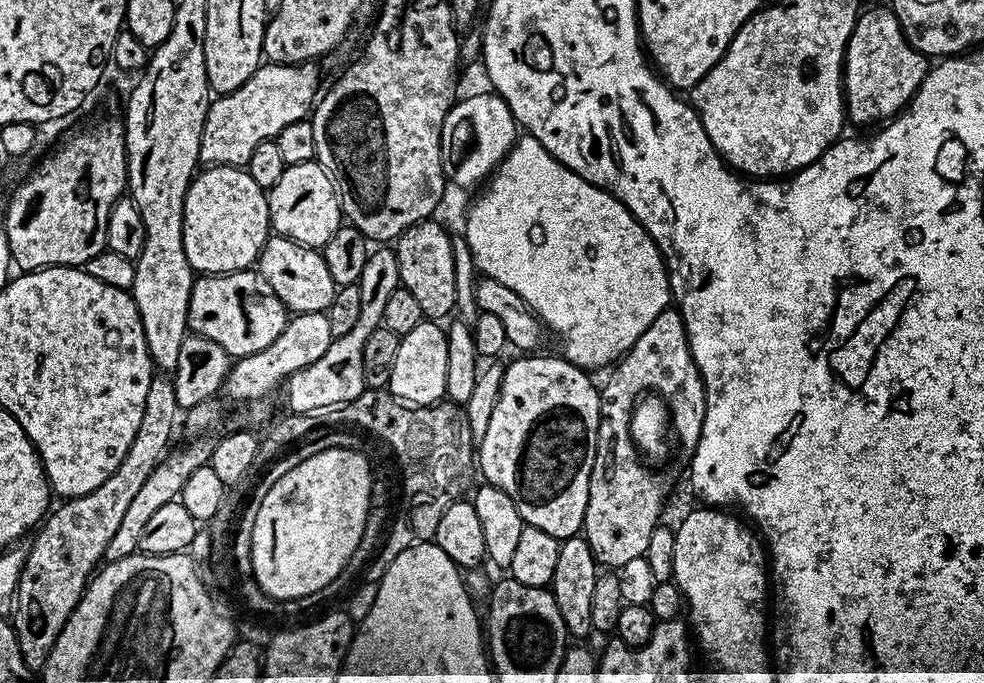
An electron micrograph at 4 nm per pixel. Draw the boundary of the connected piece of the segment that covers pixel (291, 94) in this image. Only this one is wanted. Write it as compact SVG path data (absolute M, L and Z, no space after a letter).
M264 62L254 74L250 74L250 78L246 78L246 82L242 82L242 86L238 86L238 90L217 95L209 103L206 122L202 130L202 138L200 139L201 161L208 166L213 164L247 165L250 154L254 154L254 149L262 142L275 140L284 127L290 126L290 122L305 119L311 113L318 99L318 93L321 91L320 72L316 67L317 65L312 62L302 64Z

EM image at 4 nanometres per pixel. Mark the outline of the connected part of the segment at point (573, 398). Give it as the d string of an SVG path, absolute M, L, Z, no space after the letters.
M524 354L512 365L504 368L504 377L500 383L500 397L496 400L494 410L490 414L490 426L486 426L486 434L478 441L478 468L484 471L483 479L489 484L498 486L514 498L514 506L518 506L518 514L522 514L525 525L538 530L546 530L558 541L566 541L577 535L583 529L584 515L586 514L586 502L590 494L590 470L594 466L594 454L596 453L596 435L600 425L600 393L597 385L592 385L592 380L587 371L572 364L569 360L556 356L540 356L541 354Z

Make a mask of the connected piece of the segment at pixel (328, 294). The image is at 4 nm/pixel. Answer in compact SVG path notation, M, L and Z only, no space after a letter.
M269 235L268 241L260 252L258 275L274 290L274 294L284 303L289 313L323 312L327 313L330 302L334 302L334 294L338 285L330 278L330 270L326 267L323 251L307 248L284 236Z

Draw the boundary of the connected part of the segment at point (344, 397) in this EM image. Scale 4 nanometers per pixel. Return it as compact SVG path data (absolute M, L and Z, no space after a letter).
M388 246L377 248L380 248L377 252L376 249L369 251L368 261L360 275L362 306L358 313L358 323L350 329L350 334L335 337L330 350L326 350L326 354L322 354L318 362L310 362L310 366L298 370L283 385L282 393L284 392L285 398L288 399L289 413L338 408L341 404L358 398L358 394L366 390L362 378L362 350L366 346L366 338L370 338L370 334L374 334L374 330L381 327L380 319L382 310L386 310L386 298L390 298L390 294L394 294L394 290L401 287L395 251Z

